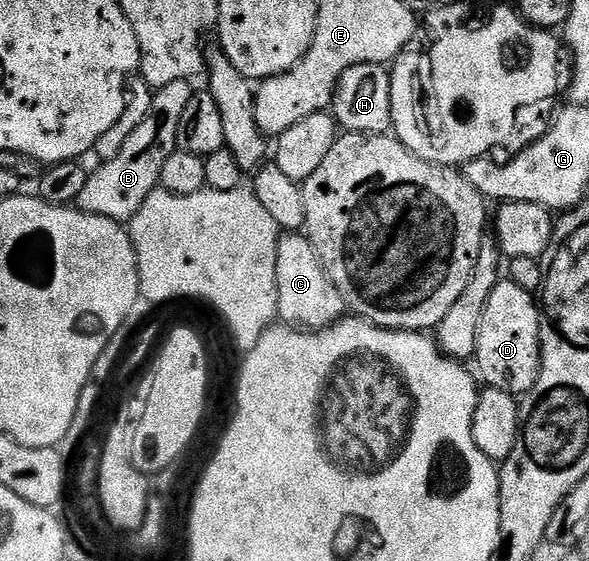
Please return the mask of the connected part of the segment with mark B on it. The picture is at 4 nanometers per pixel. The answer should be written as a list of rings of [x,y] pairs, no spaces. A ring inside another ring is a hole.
[[[191,80],[166,83],[166,87],[153,92],[150,113],[142,123],[138,123],[138,127],[134,127],[126,143],[122,143],[122,151],[118,151],[114,159],[100,161],[97,169],[89,172],[86,187],[82,187],[79,208],[121,223],[131,221],[138,207],[142,207],[142,203],[146,203],[148,196],[158,188],[162,166],[178,148],[178,123],[182,123],[186,103],[190,103],[192,98],[192,85]]]

